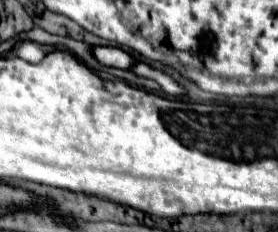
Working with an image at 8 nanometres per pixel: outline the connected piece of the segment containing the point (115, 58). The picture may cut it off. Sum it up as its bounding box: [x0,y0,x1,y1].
[94,47,136,69]

